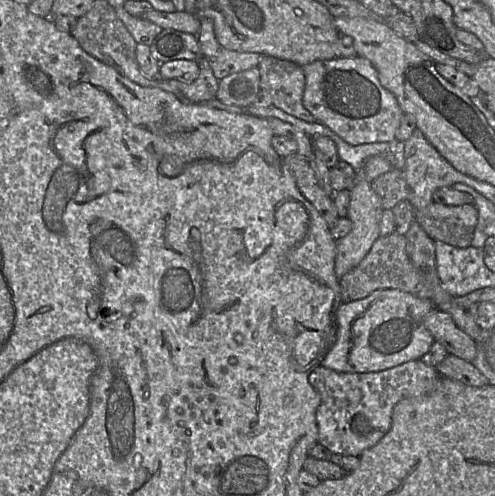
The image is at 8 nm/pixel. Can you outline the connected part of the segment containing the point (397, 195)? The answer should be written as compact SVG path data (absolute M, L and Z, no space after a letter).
M392 169L379 176L371 185L384 210L392 210L399 202L408 200L409 187L403 171L399 169Z

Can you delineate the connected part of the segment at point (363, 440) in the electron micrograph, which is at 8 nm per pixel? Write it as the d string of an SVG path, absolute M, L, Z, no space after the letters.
M420 359L378 372L337 372L318 366L309 374L310 385L320 396L316 411L318 443L334 454L360 456L389 431L394 406L401 400L428 394L440 374Z

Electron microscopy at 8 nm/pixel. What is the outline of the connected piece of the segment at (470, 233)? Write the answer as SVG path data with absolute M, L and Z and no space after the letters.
M432 202L423 210L416 210L416 220L434 241L441 241L458 248L472 246L479 212L474 205L448 206Z

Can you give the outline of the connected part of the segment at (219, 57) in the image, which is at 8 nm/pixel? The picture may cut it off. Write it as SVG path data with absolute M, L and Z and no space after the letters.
M201 19L201 27L199 33L197 34L197 39L202 56L208 59L213 70L213 74L218 80L221 80L230 74L249 70L253 67L258 67L262 57L262 55L255 52L239 52L224 48L216 39L214 25L211 19Z

